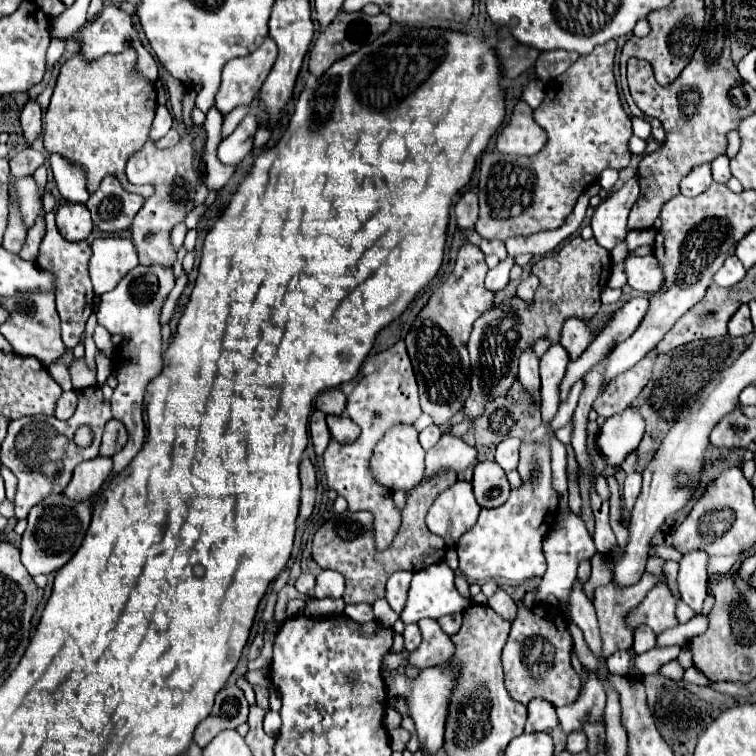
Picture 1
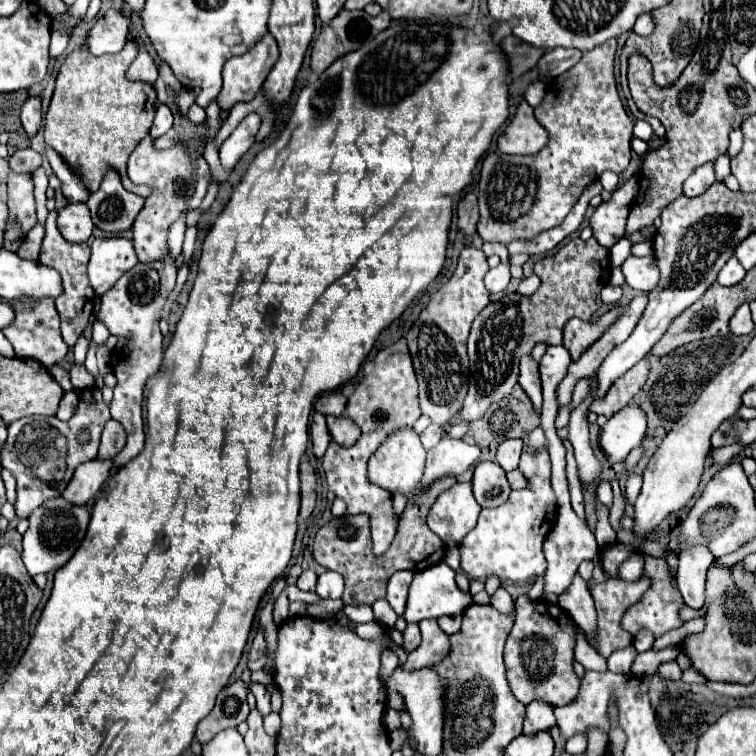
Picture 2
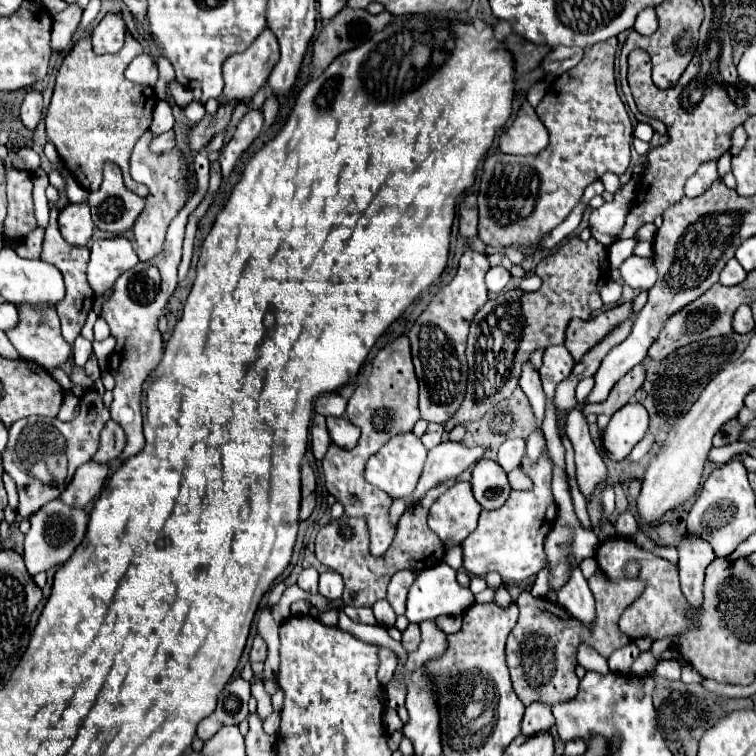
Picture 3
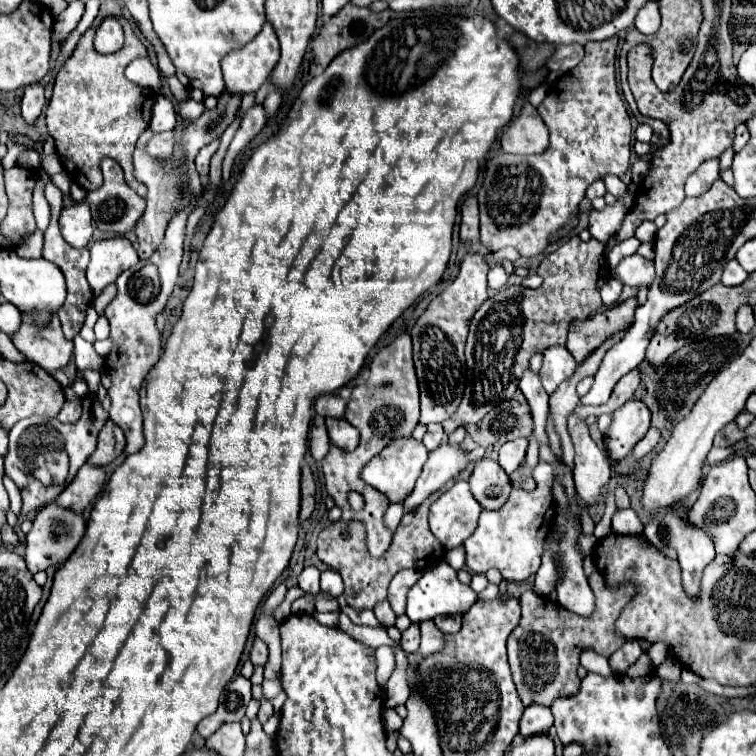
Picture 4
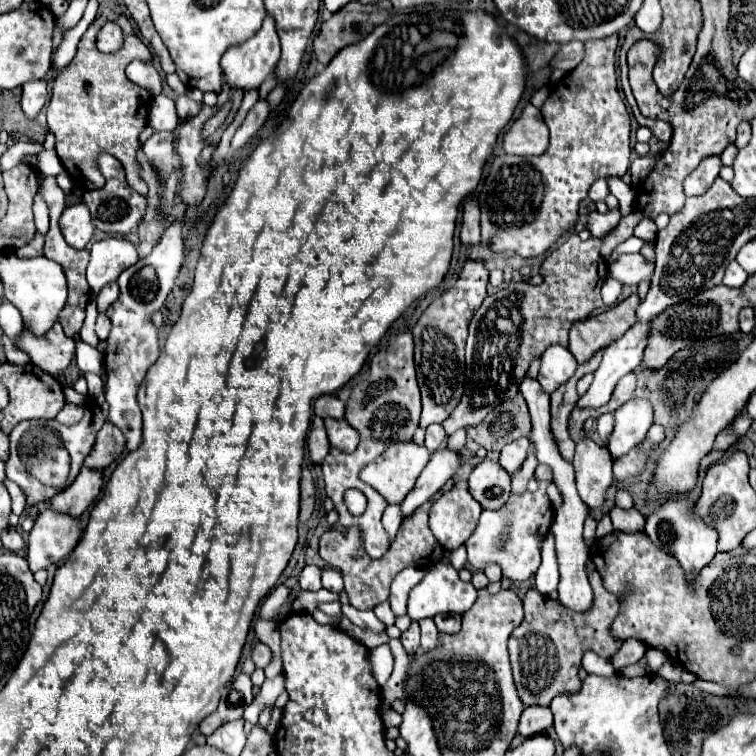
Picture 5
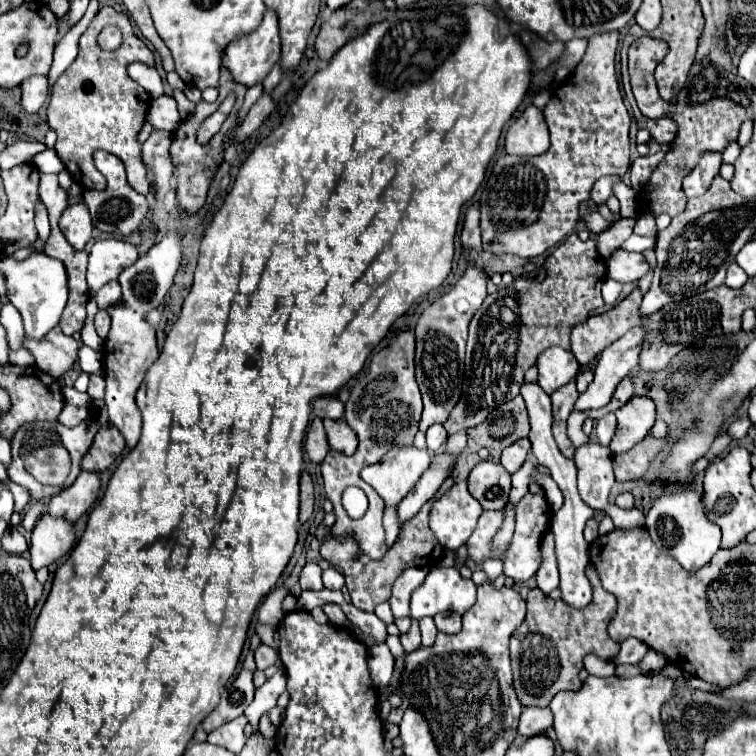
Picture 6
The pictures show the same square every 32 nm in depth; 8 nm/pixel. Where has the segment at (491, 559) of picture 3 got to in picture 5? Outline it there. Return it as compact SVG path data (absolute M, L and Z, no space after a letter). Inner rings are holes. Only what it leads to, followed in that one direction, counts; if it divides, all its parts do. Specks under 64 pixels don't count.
M540 464L536 468L536 478L540 482L540 488L536 492L524 492L522 496L510 496L506 508L490 512L484 510L474 534L466 540L466 550L468 550L468 562L476 570L484 570L488 562L498 562L502 566L502 574L510 578L512 582L526 582L532 578L540 566L540 548L544 536L550 532L552 526L552 504L546 494L546 482L552 480L552 472L548 472L548 466ZM508 528L508 538L500 542L500 536Z

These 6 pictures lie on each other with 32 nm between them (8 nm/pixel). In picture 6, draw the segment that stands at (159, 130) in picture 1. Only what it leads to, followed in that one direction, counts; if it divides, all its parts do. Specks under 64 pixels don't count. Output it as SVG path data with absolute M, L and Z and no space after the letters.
M160 96L150 104L150 124L160 130L172 132L180 124L178 104L172 96Z

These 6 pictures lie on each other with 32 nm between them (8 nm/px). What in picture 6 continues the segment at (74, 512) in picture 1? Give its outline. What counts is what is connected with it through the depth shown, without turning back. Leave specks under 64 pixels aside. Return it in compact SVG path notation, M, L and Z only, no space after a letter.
M42 514L32 530L30 542L30 562L34 570L54 564L74 544L74 526L66 520L52 520L52 516Z

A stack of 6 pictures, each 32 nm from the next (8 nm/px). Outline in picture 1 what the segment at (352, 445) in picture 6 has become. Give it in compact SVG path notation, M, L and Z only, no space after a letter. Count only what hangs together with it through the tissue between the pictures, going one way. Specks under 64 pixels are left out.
M326 416L330 434L340 444L352 444L360 436L360 428L348 416Z

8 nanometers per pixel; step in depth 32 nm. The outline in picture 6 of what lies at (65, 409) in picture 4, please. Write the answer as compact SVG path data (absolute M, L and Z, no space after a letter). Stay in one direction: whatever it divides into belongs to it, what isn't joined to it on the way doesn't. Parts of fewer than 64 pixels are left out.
M66 404L58 422L64 426L78 426L80 422L86 420L86 416L88 416L88 408L78 408L78 406Z

